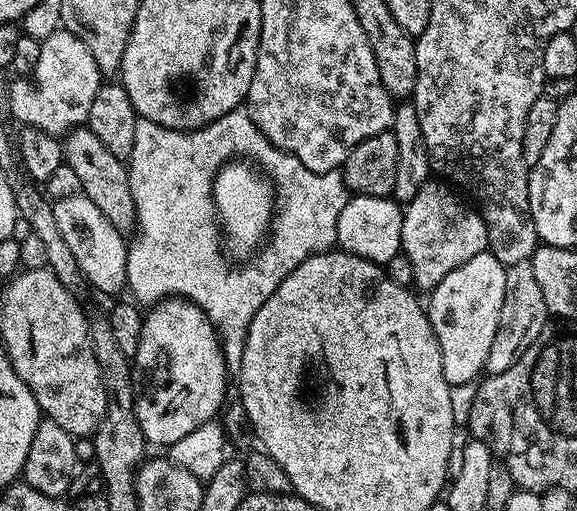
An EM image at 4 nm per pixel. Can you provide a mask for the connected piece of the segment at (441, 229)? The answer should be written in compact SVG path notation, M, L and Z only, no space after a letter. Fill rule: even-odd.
M430 179L426 185L419 187L419 195L415 195L415 199L404 206L401 252L407 255L407 259L411 259L411 268L415 270L413 285L418 290L432 291L439 283L443 283L443 279L447 279L447 275L451 275L451 271L455 271L455 267L463 267L467 259L475 259L475 255L488 250L489 236L484 219L476 208L468 209L460 199L462 200L448 184Z

